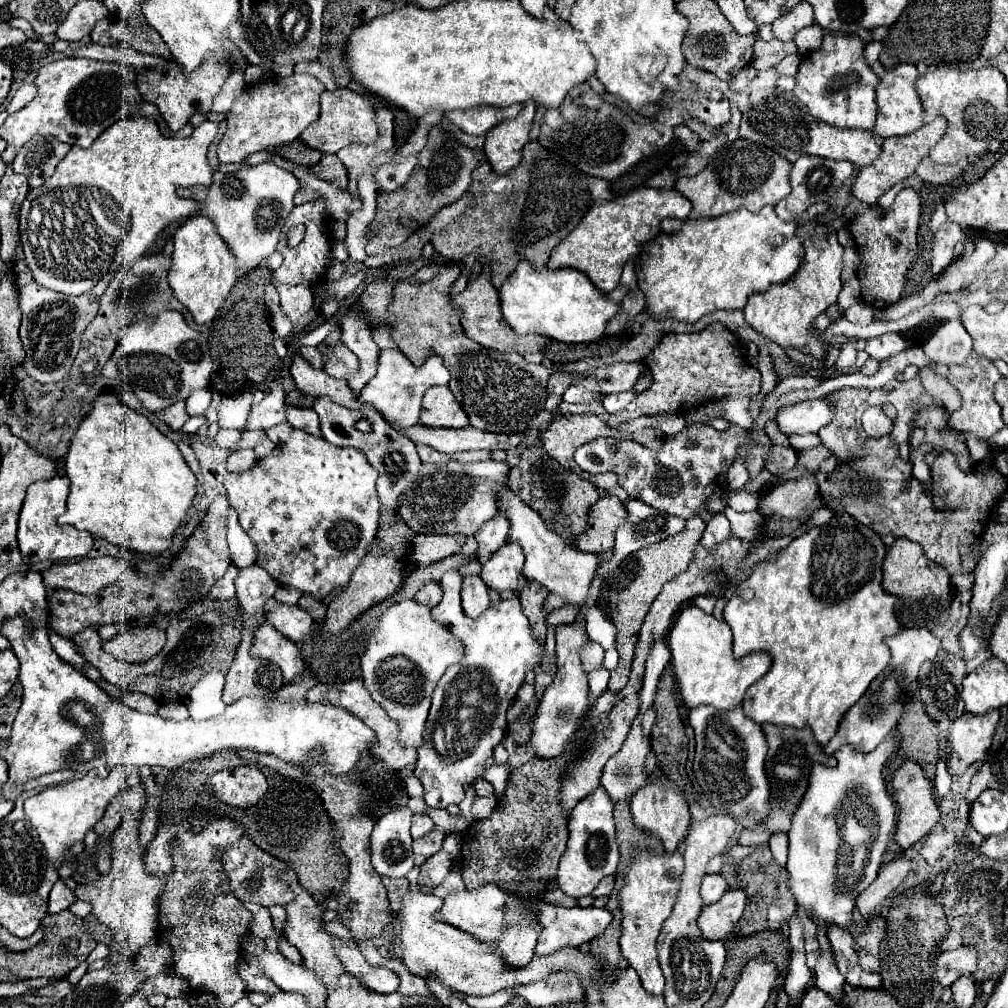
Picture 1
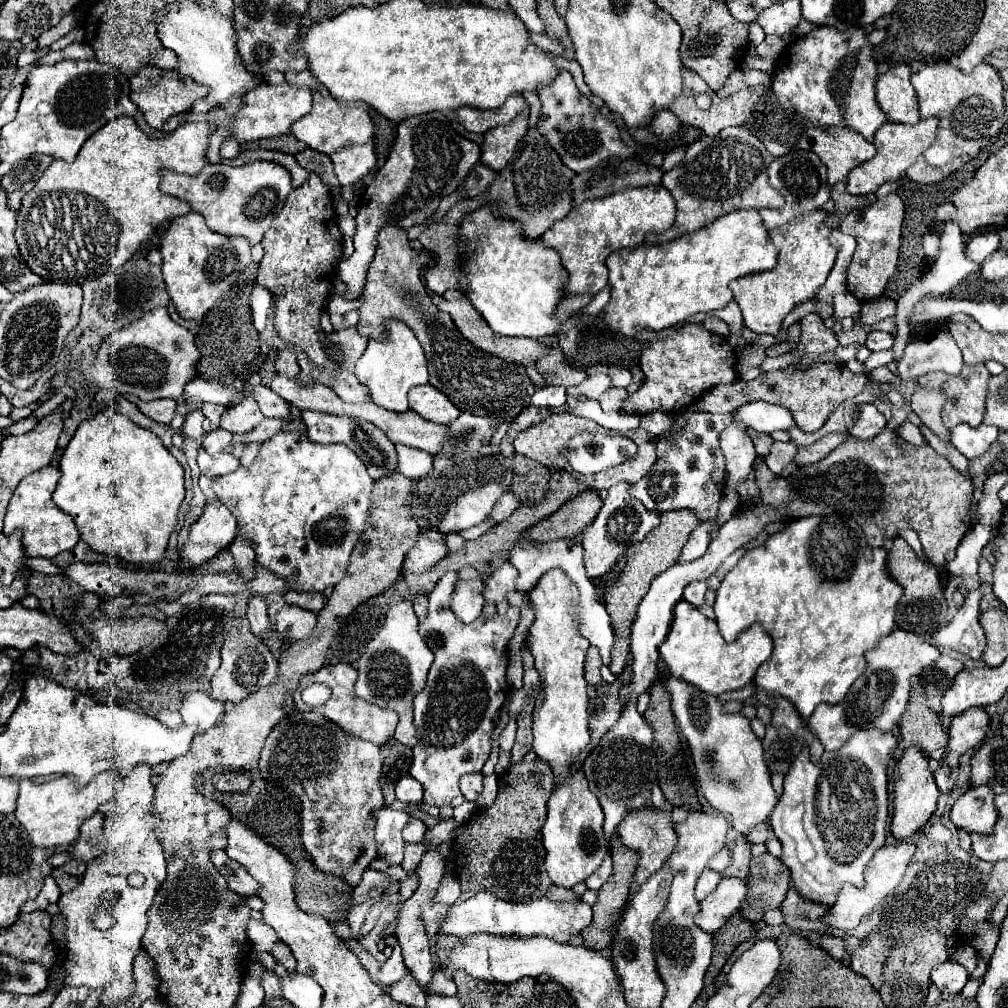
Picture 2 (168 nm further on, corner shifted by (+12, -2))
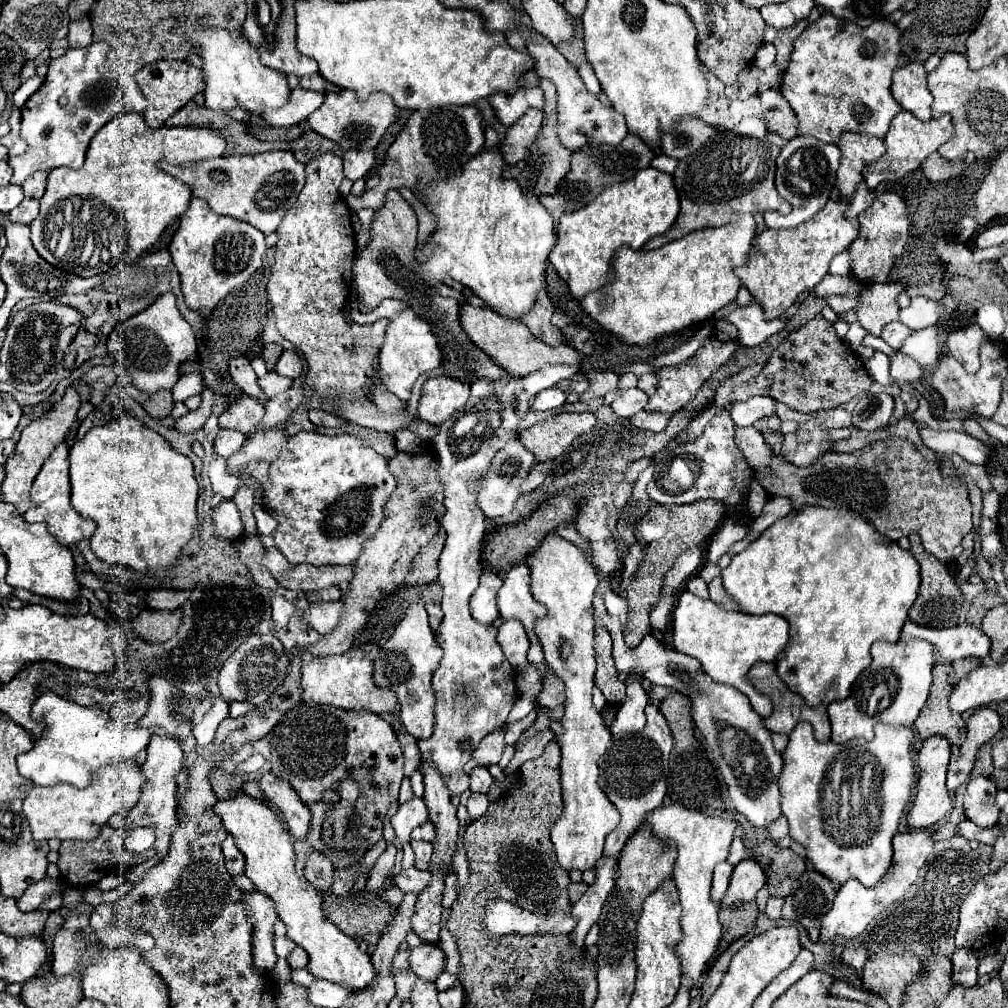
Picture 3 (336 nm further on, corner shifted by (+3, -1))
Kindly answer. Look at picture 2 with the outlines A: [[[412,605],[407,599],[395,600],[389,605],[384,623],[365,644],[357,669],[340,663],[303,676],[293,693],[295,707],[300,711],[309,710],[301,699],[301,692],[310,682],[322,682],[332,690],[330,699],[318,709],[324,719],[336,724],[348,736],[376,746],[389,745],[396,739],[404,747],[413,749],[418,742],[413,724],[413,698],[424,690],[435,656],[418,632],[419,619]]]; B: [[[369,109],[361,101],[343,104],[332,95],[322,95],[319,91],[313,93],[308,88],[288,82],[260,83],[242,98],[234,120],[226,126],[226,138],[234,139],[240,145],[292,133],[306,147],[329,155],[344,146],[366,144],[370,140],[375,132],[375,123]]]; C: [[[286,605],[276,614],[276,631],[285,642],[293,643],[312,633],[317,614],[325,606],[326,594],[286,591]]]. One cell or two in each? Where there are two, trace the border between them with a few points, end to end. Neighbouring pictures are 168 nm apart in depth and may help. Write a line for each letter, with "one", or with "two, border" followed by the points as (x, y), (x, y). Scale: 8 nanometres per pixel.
A: two, border (357, 669), (355, 693), (362, 699), (391, 709), (395, 713), (397, 722), (394, 738)
B: two, border (313, 93), (309, 111), (290, 127), (291, 132)
C: two, border (286, 605), (303, 607), (316, 615)

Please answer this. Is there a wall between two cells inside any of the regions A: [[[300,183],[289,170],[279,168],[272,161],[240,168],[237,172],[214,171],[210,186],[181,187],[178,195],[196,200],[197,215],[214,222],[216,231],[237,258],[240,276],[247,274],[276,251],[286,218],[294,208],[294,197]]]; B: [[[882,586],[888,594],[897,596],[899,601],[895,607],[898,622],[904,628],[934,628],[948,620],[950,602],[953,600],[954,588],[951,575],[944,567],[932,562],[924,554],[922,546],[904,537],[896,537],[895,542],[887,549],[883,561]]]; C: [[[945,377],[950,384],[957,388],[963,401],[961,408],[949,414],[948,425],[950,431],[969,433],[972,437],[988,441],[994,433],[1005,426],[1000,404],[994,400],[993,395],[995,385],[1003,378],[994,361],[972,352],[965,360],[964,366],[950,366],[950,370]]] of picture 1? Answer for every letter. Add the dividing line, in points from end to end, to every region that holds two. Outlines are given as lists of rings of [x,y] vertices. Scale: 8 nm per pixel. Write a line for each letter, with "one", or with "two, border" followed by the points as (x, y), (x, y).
A: one
B: one
C: one

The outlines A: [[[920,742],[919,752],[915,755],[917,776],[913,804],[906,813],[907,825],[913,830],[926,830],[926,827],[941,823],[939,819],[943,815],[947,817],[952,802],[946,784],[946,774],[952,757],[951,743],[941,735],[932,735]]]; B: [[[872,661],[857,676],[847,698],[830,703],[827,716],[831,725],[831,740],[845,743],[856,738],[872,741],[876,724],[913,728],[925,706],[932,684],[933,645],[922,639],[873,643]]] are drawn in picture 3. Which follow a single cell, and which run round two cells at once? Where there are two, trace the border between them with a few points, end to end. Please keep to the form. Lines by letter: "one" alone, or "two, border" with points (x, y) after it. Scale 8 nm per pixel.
A: one
B: one

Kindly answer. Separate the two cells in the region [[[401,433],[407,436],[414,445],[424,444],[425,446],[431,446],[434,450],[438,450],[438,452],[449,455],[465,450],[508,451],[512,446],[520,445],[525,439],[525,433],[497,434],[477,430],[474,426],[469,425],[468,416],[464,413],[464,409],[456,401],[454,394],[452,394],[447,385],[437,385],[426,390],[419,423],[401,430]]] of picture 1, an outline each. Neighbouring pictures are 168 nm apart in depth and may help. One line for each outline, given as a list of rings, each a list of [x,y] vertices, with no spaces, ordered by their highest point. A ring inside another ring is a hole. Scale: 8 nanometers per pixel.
[[[437,385],[424,393],[419,424],[438,428],[464,428],[468,416],[447,385]]]
[[[416,423],[415,426],[401,430],[401,433],[414,445],[424,444],[449,455],[465,450],[508,451],[525,439],[525,433],[497,434],[477,430],[472,425],[464,428],[438,428]]]

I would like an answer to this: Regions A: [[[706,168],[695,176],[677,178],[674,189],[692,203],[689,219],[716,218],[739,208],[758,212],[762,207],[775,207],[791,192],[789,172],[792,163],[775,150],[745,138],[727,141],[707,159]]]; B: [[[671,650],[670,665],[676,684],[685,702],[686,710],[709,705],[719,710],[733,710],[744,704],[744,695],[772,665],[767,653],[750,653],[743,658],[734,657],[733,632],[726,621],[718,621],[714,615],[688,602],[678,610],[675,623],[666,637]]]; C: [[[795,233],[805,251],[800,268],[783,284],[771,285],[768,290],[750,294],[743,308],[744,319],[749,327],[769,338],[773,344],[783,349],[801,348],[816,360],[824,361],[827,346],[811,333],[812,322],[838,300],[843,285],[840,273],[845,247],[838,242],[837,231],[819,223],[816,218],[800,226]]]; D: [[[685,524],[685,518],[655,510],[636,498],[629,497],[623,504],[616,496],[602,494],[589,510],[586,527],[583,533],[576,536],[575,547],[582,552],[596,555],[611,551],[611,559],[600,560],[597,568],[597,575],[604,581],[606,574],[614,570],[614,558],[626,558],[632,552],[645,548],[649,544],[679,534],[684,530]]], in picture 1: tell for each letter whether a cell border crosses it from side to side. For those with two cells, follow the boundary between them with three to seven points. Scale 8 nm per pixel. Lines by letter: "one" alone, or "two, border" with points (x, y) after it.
A: one
B: one
C: one
D: two, border (624, 504), (625, 517), (615, 529), (611, 550)

